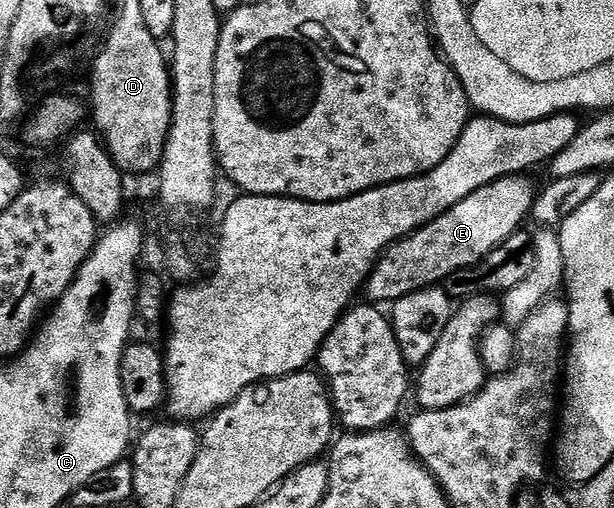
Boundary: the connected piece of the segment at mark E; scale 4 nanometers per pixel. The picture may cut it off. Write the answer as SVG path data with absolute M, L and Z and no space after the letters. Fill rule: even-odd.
M525 174L509 175L476 189L476 193L452 205L448 213L436 217L419 231L413 231L410 235L399 239L397 243L393 243L387 251L383 251L371 267L370 276L364 281L364 295L367 295L365 298L374 305L383 305L382 303L393 305L412 293L423 291L425 287L440 285L452 273L469 271L523 226L522 218L525 215L527 218L533 210L535 194L536 186L534 187L533 181Z

